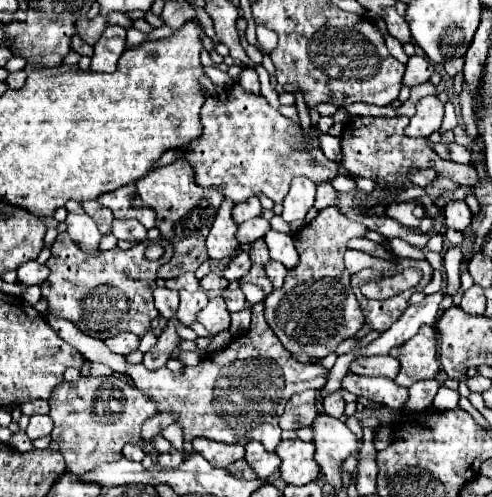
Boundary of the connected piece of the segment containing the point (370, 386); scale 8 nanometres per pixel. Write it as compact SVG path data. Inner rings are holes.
M348 372L342 378L342 388L356 396L366 396L372 402L380 402L392 410L400 410L408 400L408 390L390 378L368 378Z

